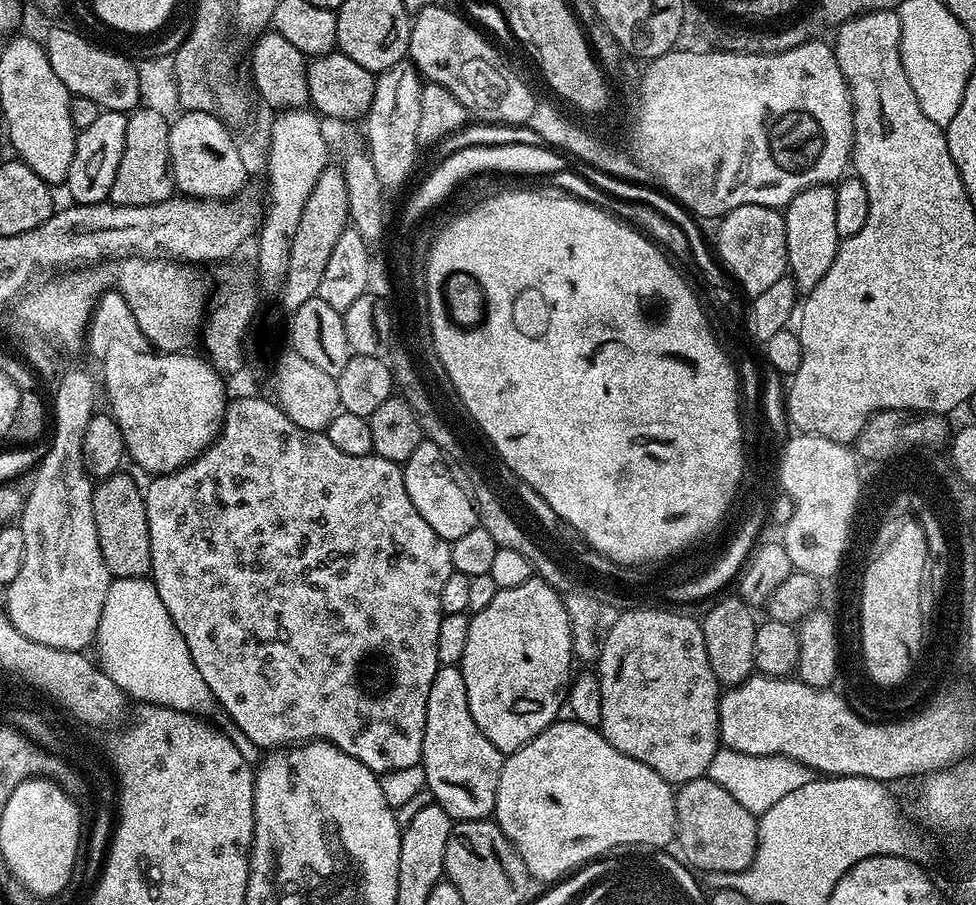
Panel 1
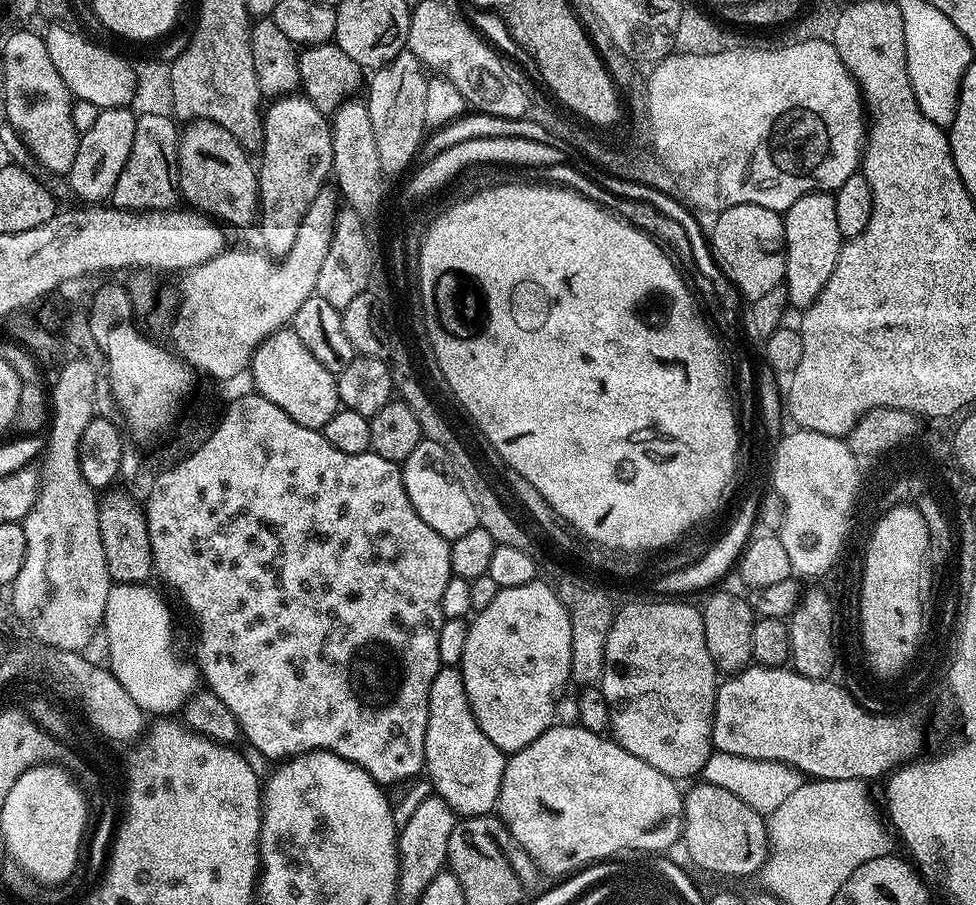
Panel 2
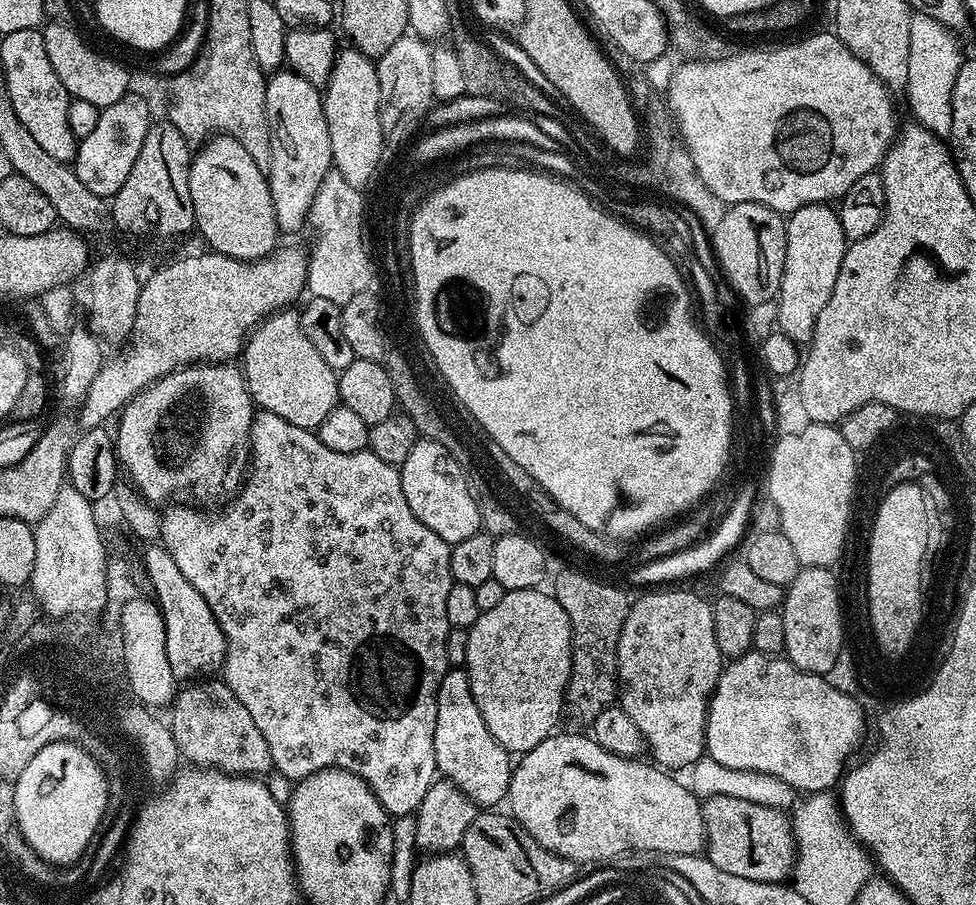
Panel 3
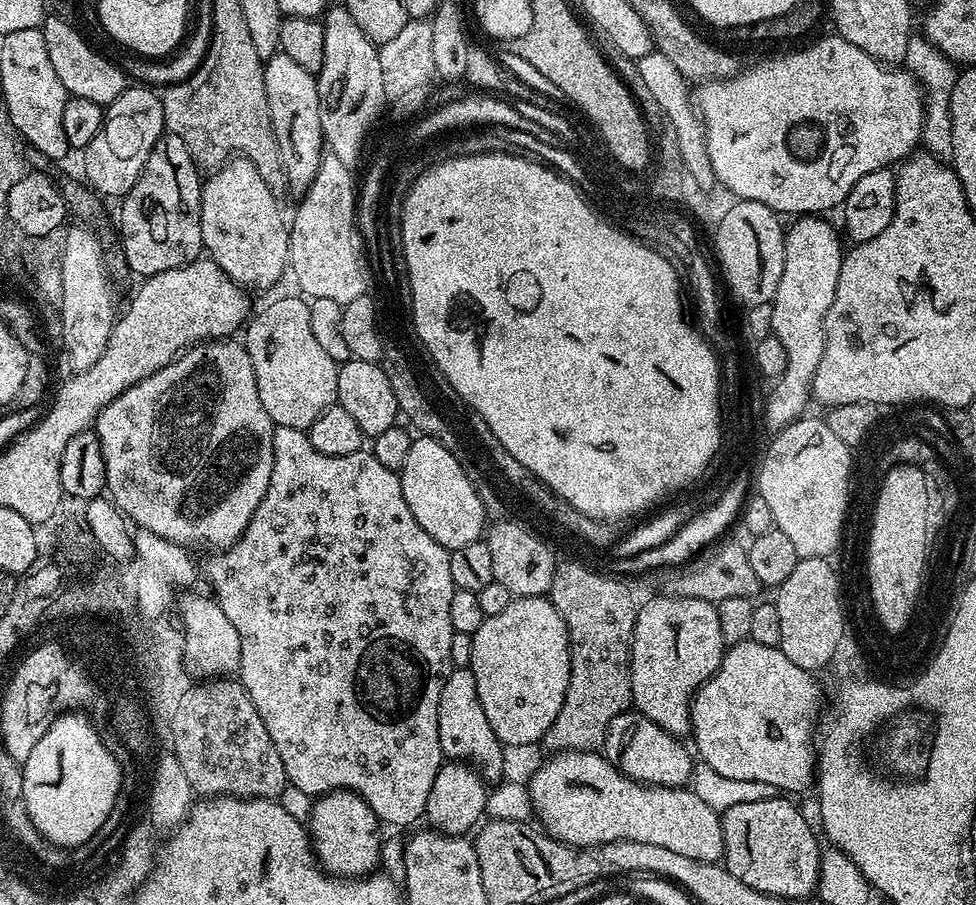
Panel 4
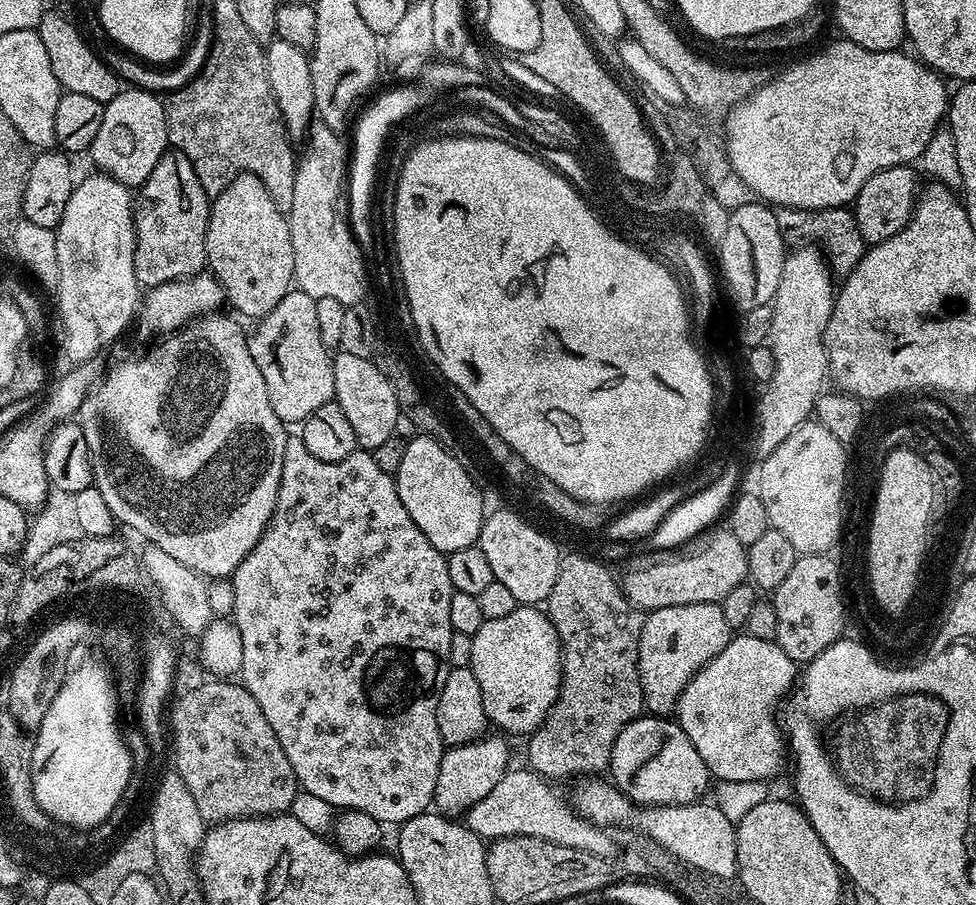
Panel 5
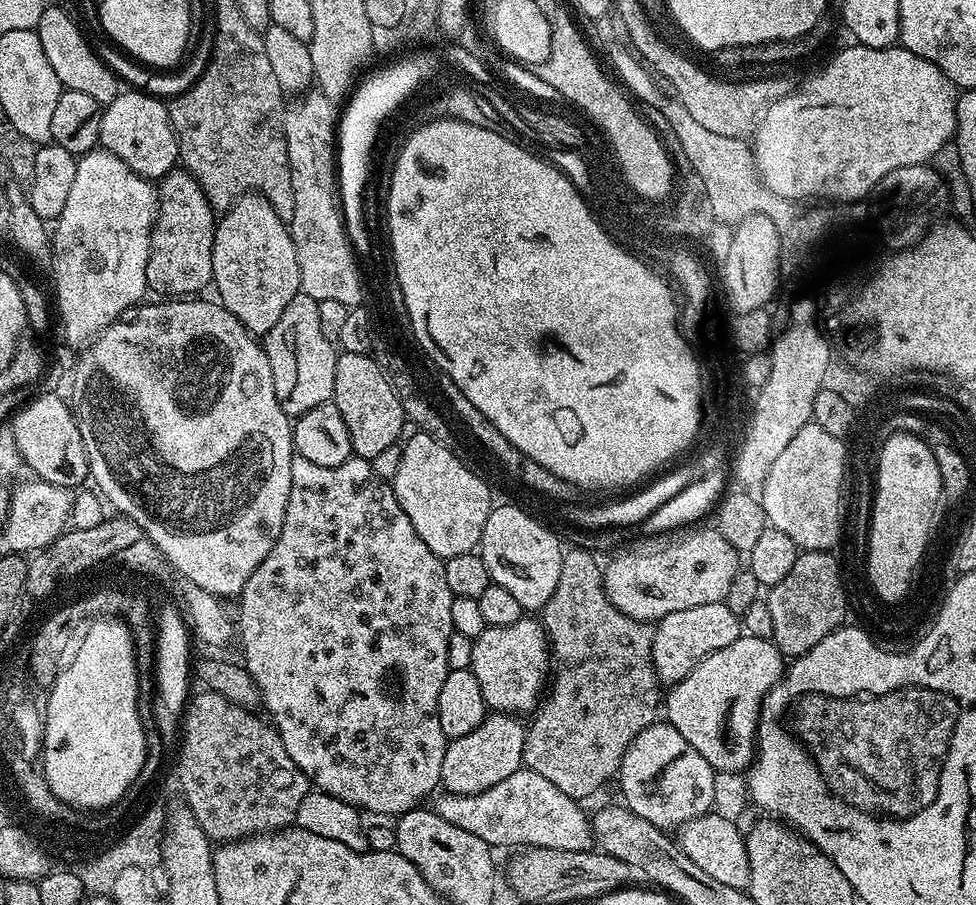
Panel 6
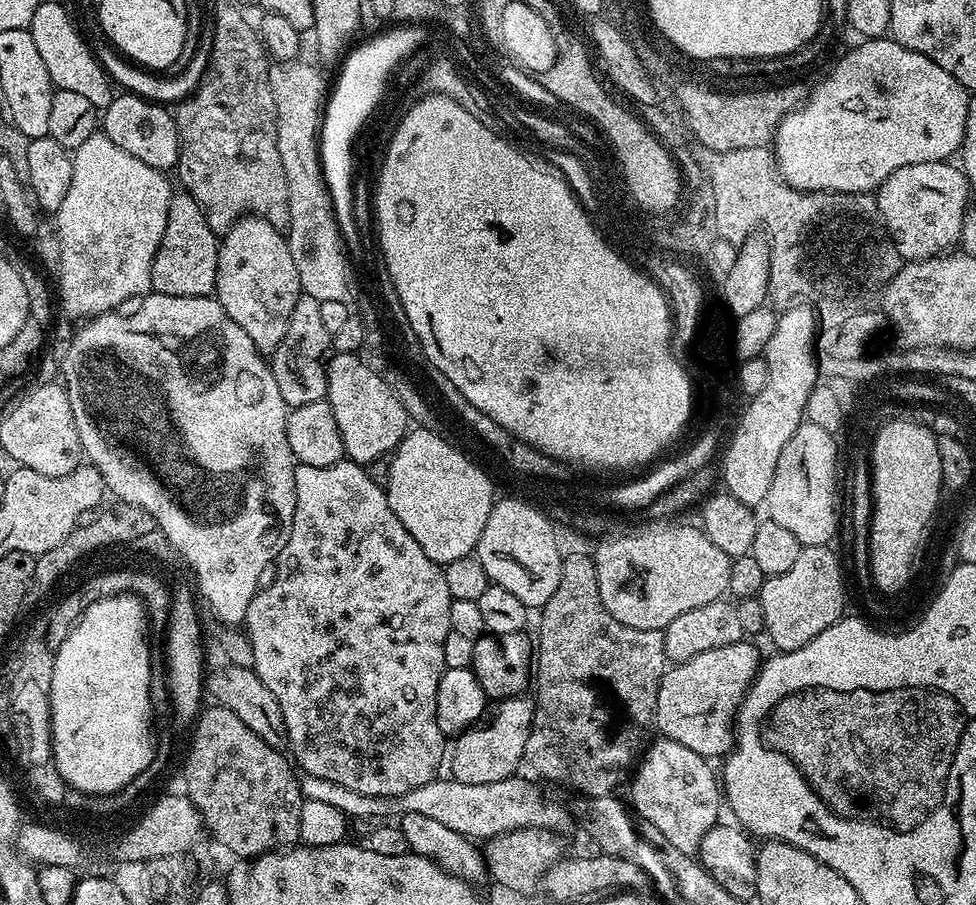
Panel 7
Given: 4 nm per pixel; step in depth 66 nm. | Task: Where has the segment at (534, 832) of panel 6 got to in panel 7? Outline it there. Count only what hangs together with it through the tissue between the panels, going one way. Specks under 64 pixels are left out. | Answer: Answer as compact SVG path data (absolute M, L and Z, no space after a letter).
M303 775L299 779L302 797L310 801L325 802L334 808L338 808L348 818L378 818L374 820L388 820L399 818L406 813L418 812L441 824L445 827L462 834L468 839L478 842L486 842L498 835L510 833L518 829L544 829L552 833L564 834L569 824L572 824L571 813L567 807L548 800L532 783L522 779L522 776L515 775L509 779L502 779L500 782L492 783L460 783L457 780L446 777L437 778L426 783L425 786L418 786L415 790L407 791L406 794L392 796L374 796L358 794L357 791L347 790L344 786L329 782L324 778L317 778L313 775Z

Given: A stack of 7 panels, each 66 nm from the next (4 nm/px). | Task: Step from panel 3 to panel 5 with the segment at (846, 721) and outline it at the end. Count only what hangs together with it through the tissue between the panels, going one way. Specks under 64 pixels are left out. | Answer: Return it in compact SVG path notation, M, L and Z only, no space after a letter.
M736 634L729 639L728 645L682 690L680 701L676 703L674 719L679 724L680 729L686 734L686 738L690 738L690 742L694 742L694 750L698 750L698 754L702 757L702 762L706 762L709 773L717 781L725 784L730 782L754 782L755 780L768 782L771 781L771 776L776 776L783 770L784 764L786 768L786 744L782 739L781 725L778 723L778 709L781 707L785 697L791 693L797 680L798 665L796 661L790 658L790 654L786 654L786 650L779 648L775 640L763 640L747 634Z

